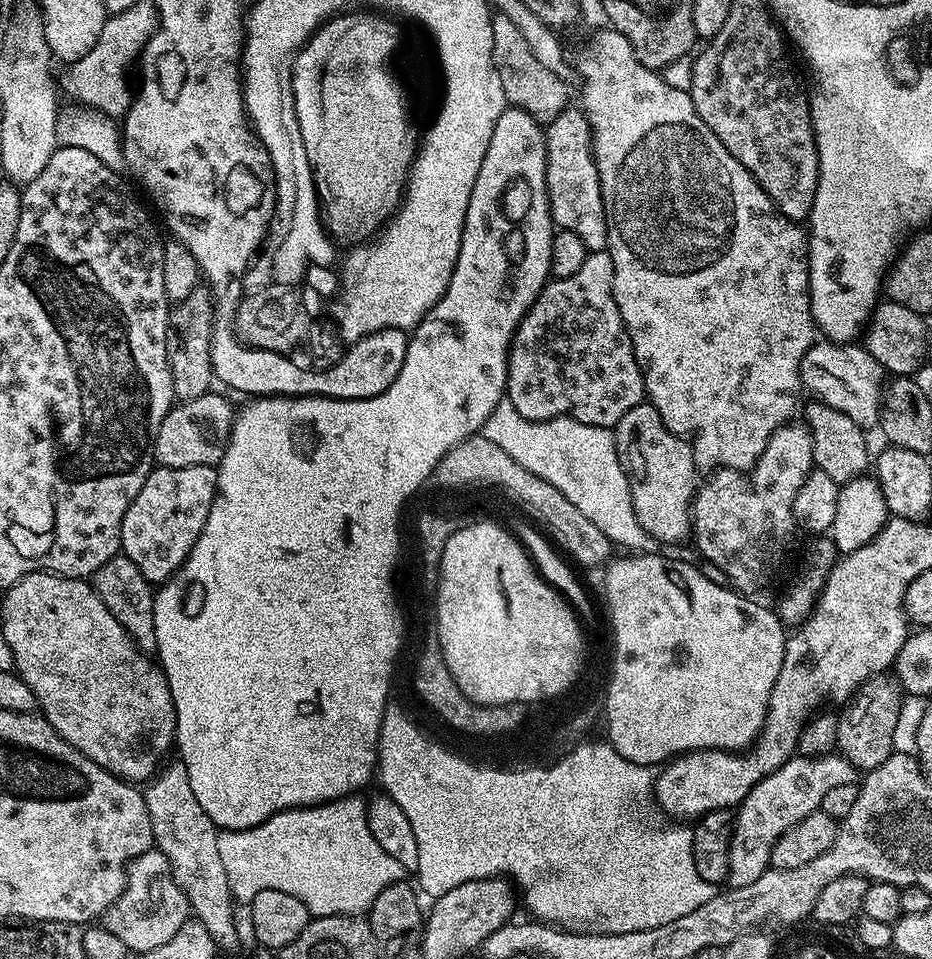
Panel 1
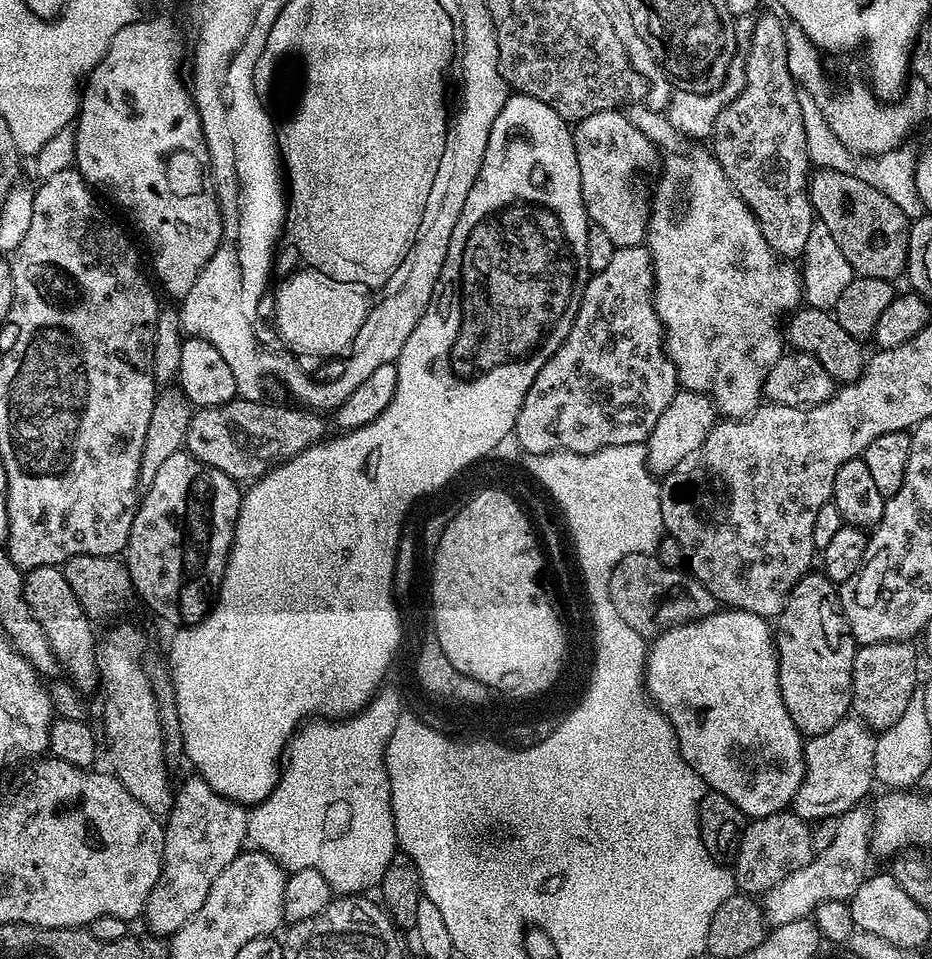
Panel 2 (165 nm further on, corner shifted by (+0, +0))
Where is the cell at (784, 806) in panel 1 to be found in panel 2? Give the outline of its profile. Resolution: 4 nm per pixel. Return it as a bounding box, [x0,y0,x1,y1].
[791,718,876,822]

